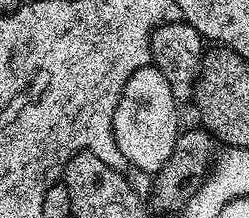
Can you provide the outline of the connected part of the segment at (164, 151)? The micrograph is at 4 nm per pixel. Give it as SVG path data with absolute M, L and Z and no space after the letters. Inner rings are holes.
M148 64L129 76L121 92L121 100L117 100L117 108L113 112L113 136L128 167L136 166L139 170L154 172L161 169L165 160L169 160L173 144L181 133L178 109L180 107L169 88L169 80L161 76L154 64Z

